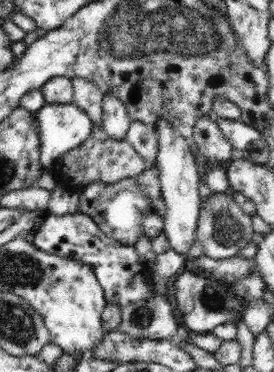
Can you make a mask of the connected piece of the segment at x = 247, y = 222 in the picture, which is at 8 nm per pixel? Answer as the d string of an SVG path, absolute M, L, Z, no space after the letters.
M225 192L212 193L200 206L196 239L203 246L205 256L211 257L211 259L229 259L239 256L246 245L255 241L252 217L243 212L231 195L225 194Z

